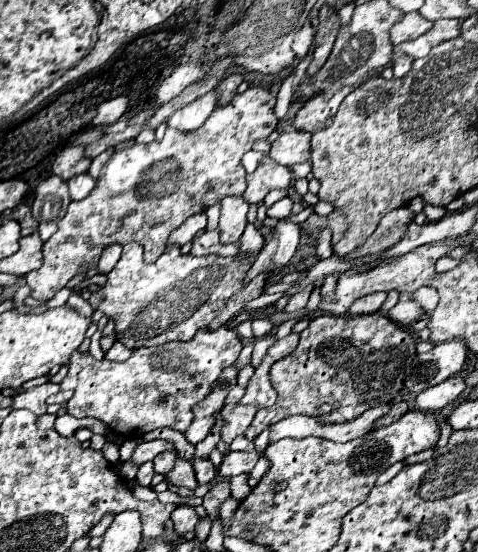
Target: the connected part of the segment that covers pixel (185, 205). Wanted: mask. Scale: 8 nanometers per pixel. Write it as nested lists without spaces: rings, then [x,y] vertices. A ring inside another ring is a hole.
[[[249,86],[227,106],[219,106],[207,122],[197,128],[197,132],[175,132],[175,128],[167,128],[159,142],[155,140],[151,144],[135,144],[131,148],[117,150],[103,166],[91,194],[85,200],[69,204],[65,218],[59,222],[59,230],[45,242],[43,266],[25,276],[31,296],[35,300],[53,298],[57,290],[69,284],[81,266],[85,272],[91,270],[91,266],[95,266],[101,258],[101,252],[111,244],[125,246],[129,242],[139,242],[145,250],[145,260],[151,264],[163,254],[169,234],[189,216],[205,212],[209,206],[219,204],[225,196],[241,196],[247,186],[247,172],[241,166],[241,158],[257,140],[267,140],[267,136],[277,128],[279,118],[273,114],[275,100],[277,98],[267,88]],[[163,142],[169,142],[169,146],[161,148],[163,156],[157,158],[153,144]],[[167,156],[179,164],[179,188],[175,188],[171,196],[139,196],[139,192],[135,192],[139,176],[143,176],[151,164],[159,164],[159,160]]]

